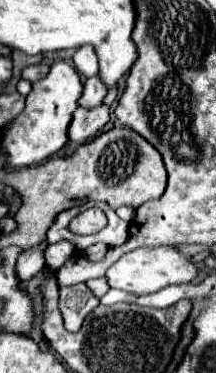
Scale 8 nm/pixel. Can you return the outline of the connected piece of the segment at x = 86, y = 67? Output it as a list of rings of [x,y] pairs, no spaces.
[[[85,45],[85,47],[77,49],[75,55],[73,55],[73,63],[75,63],[77,71],[83,73],[85,77],[93,77],[93,75],[99,73],[97,55],[95,55],[95,49],[91,45]]]

